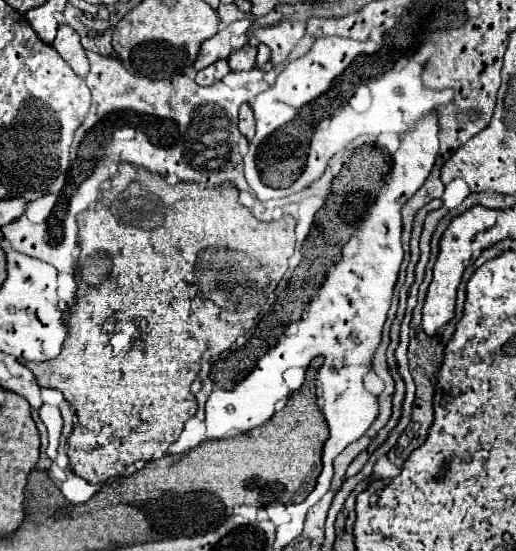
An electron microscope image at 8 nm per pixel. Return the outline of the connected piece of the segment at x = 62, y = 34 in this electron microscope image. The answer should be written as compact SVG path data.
M66 24L58 26L56 40L52 42L52 48L68 62L68 66L78 74L86 76L88 74L88 58L84 54L84 48L80 46L80 36Z

